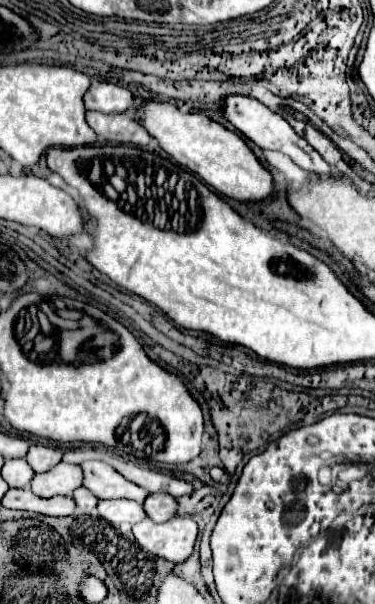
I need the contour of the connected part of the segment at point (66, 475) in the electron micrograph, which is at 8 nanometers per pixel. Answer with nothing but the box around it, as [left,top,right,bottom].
[31,462,83,498]

